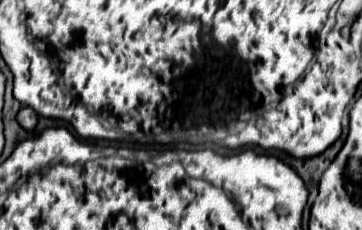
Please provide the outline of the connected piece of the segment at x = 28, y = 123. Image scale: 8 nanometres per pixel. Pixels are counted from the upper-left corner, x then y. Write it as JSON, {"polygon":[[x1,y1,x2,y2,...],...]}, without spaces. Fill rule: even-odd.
{"polygon":[[20,109,18,113,18,123,26,129,26,131,34,131,36,123,38,123,38,115,34,113,34,109]]}

